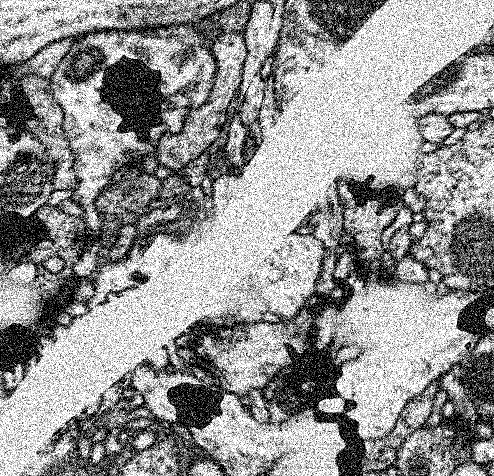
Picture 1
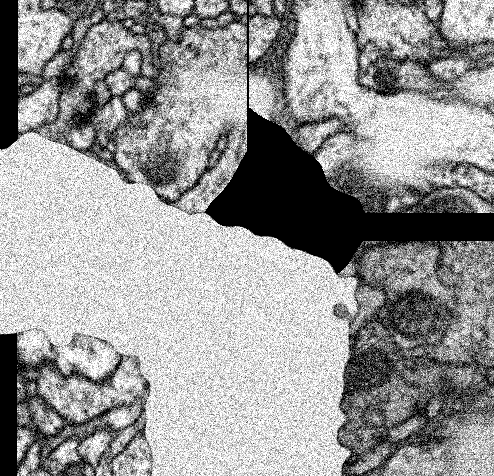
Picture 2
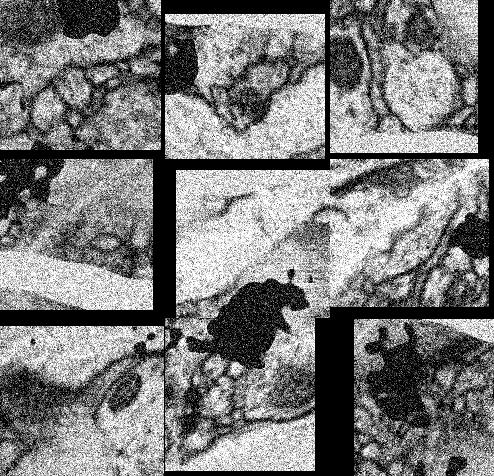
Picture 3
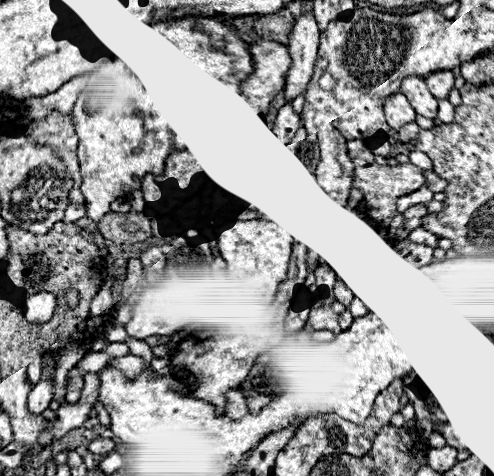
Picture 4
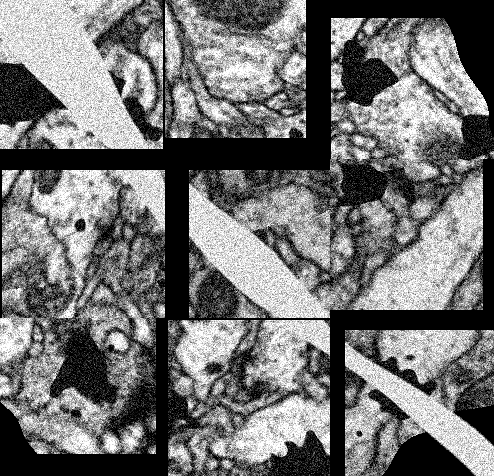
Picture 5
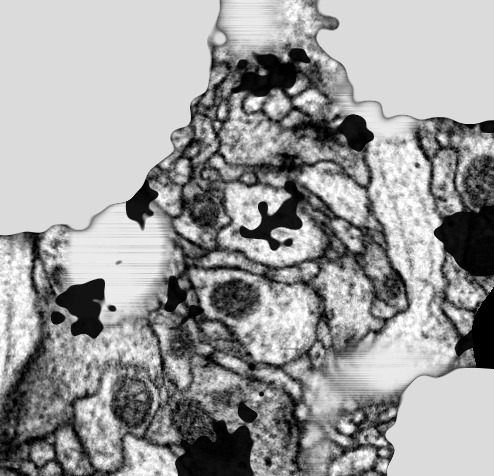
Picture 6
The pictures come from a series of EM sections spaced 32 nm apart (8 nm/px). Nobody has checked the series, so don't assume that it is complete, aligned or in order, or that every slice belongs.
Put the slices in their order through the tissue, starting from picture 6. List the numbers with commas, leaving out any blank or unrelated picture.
6, 2, 3, 5, 1, 4

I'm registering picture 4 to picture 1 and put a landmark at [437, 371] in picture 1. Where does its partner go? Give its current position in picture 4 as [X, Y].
[398, 371]

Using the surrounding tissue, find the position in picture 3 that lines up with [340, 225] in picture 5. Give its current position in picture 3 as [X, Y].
[457, 124]

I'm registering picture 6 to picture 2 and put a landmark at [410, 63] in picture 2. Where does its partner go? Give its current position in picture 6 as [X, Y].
[365, 269]

